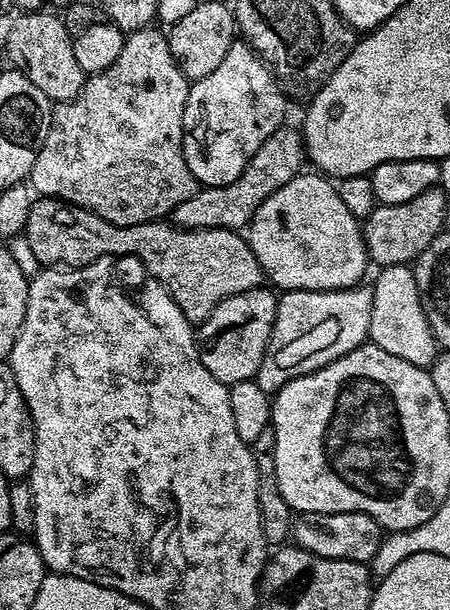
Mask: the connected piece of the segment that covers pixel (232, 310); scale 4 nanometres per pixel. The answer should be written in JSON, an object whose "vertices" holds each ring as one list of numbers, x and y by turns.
{"vertices":[[267,287,241,291,222,301,197,329,199,358,205,371,228,387,254,379,269,347,278,306,276,294]]}

